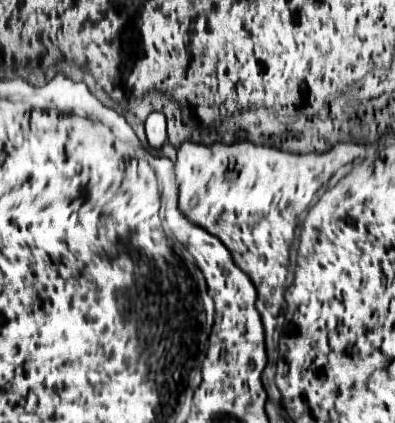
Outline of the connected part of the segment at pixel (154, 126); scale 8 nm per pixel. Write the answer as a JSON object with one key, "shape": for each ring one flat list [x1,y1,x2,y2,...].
{"shape":[[151,113,145,121,147,141,153,149,159,149,167,141,167,129,165,129,165,115,163,113]]}

